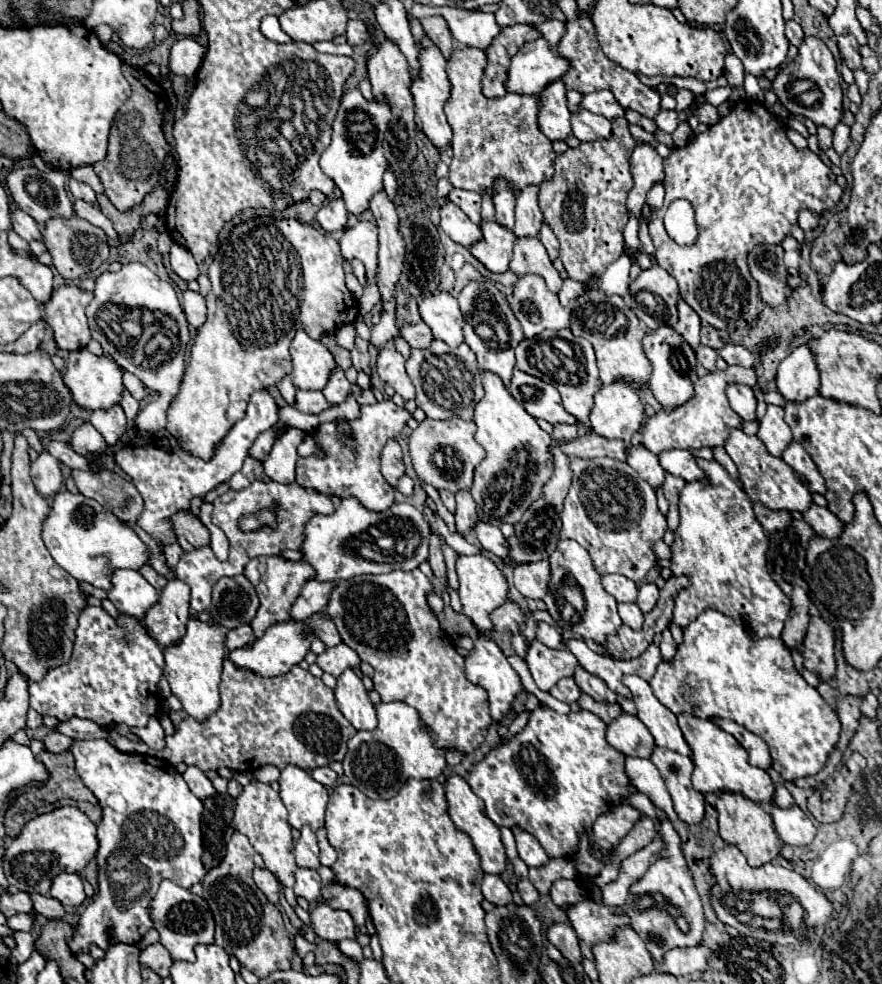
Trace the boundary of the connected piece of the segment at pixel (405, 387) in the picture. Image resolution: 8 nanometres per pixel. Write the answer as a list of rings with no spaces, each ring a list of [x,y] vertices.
[[[387,348],[379,350],[377,374],[387,384],[395,386],[395,392],[399,396],[403,396],[403,400],[415,398],[415,386],[413,386],[409,374],[405,370],[405,358],[397,350],[387,350]]]

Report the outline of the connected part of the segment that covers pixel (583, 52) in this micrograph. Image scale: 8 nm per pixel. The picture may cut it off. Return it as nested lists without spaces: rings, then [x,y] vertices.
[[[579,18],[575,22],[569,22],[567,32],[565,32],[563,40],[559,42],[557,50],[561,56],[571,58],[571,62],[573,62],[569,72],[563,76],[563,82],[567,84],[569,90],[577,90],[581,94],[591,94],[595,90],[611,90],[623,108],[631,108],[647,118],[655,118],[661,112],[659,92],[645,86],[633,72],[617,66],[601,52],[597,38],[595,38],[595,28],[593,28],[591,18]]]

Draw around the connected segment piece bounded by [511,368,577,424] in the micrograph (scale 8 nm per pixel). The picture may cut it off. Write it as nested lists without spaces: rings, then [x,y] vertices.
[[[515,368],[511,380],[511,396],[533,416],[551,424],[577,424],[577,418],[565,412],[557,388],[545,380],[537,380]]]

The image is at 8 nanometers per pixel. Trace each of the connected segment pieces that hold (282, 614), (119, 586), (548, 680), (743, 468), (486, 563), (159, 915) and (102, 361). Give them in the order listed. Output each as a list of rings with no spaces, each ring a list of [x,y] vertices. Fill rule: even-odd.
[[[259,556],[247,564],[245,576],[257,588],[257,596],[261,600],[257,616],[251,622],[255,638],[261,638],[269,626],[273,626],[277,622],[285,622],[289,618],[289,608],[293,606],[293,600],[297,600],[305,582],[313,578],[313,568],[309,568],[309,564],[305,564],[305,562],[285,560],[283,556]]]
[[[137,570],[113,572],[113,588],[107,594],[119,612],[137,616],[139,620],[159,600],[159,592]]]
[[[533,640],[533,644],[529,646],[525,662],[533,674],[537,688],[543,692],[549,692],[557,684],[557,680],[573,676],[573,670],[577,666],[577,658],[567,648],[553,650],[539,640]]]
[[[735,428],[725,444],[725,450],[737,464],[743,488],[753,502],[761,500],[767,508],[785,508],[791,512],[805,512],[813,504],[807,482],[797,476],[797,472],[793,472],[793,468],[789,468],[789,464],[785,464],[781,458],[771,456],[757,436],[747,436],[741,428]]]
[[[477,554],[477,556],[459,556],[457,558],[457,574],[459,574],[459,598],[463,602],[463,614],[467,614],[479,630],[491,630],[493,624],[489,620],[489,614],[499,608],[501,604],[505,604],[507,600],[507,580],[503,576],[503,572],[485,556]]]
[[[163,880],[159,886],[157,896],[151,902],[151,918],[155,922],[155,928],[161,934],[161,944],[169,950],[173,960],[185,960],[193,962],[195,952],[193,948],[197,944],[213,944],[213,934],[215,934],[215,922],[213,914],[207,906],[207,902],[195,894],[191,894],[187,888],[177,886],[171,880]]]
[[[85,348],[69,354],[63,380],[69,386],[75,402],[89,412],[99,408],[111,408],[123,398],[123,370],[109,356],[95,356]]]

